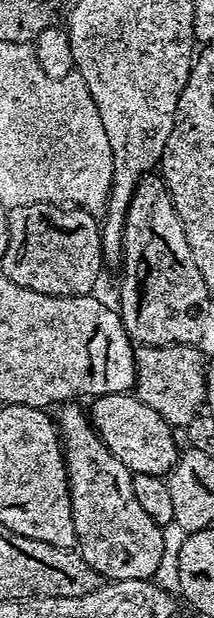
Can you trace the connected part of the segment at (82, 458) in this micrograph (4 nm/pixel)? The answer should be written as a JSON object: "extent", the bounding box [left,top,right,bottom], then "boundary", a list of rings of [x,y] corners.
{"extent":[58,404,165,580],"boundary":[[[80,404],[59,407],[58,429],[68,473],[68,491],[78,553],[104,580],[152,578],[164,558],[165,531],[146,516],[134,496],[133,473],[106,448]]]}

